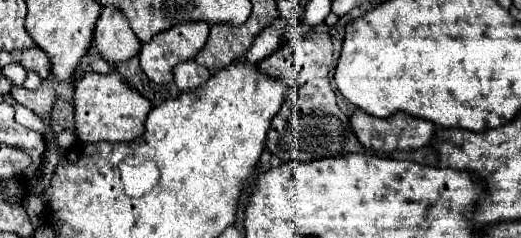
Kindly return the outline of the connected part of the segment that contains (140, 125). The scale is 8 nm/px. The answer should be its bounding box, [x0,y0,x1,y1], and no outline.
[73,71,153,143]

